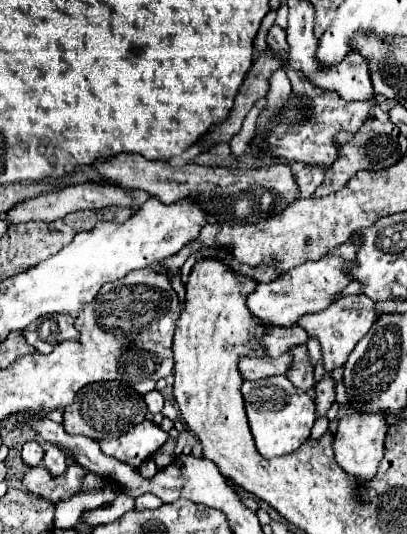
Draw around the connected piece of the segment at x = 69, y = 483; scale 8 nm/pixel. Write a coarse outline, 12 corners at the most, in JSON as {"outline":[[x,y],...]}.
{"outline":[[71,464],[61,478],[43,466],[27,470],[23,488],[53,504],[81,492],[85,470]]}

